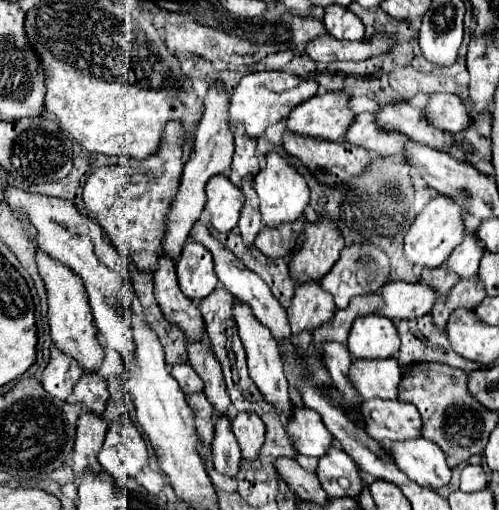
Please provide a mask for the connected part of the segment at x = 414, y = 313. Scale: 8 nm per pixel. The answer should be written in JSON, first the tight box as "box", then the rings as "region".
{"box":[378,281,434,321],"region":[[[388,281],[378,291],[378,295],[384,301],[384,305],[380,307],[378,313],[392,321],[422,317],[434,305],[432,293],[428,293],[428,289],[424,289],[424,285],[420,285],[420,283]]]}

